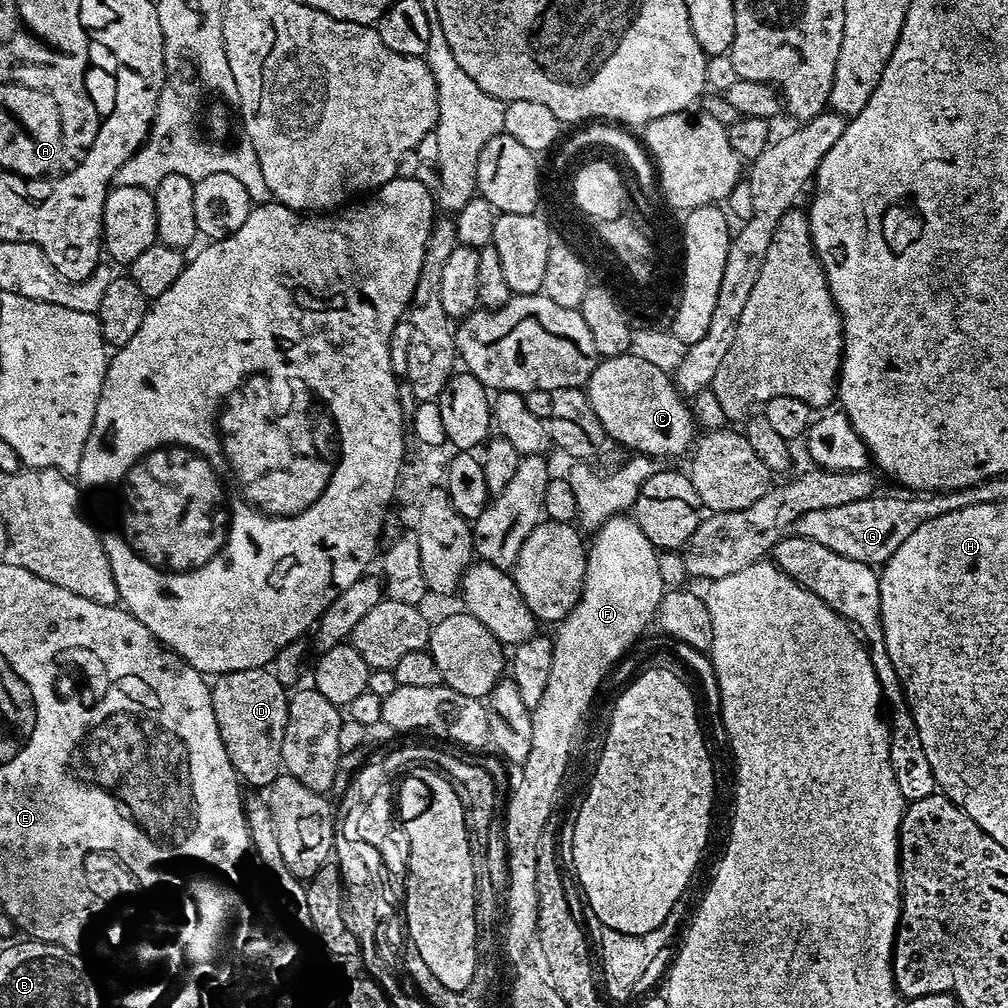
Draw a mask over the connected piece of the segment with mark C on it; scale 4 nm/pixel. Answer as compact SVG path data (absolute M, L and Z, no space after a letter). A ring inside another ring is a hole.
M625 354L601 359L590 374L586 391L590 398L590 406L594 406L594 414L598 414L598 422L602 422L605 437L609 441L617 440L618 443L625 444L626 447L632 448L628 450L635 450L639 455L663 458L663 456L680 456L684 451L685 455L697 439L696 420L688 409L689 401L676 388L669 373L651 362L646 362L643 358Z

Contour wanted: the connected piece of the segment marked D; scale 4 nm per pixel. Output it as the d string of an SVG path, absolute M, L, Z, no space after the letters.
M267 667L219 673L210 687L214 722L218 722L222 746L226 746L237 777L245 785L267 789L282 774L282 734L288 721L289 693Z

